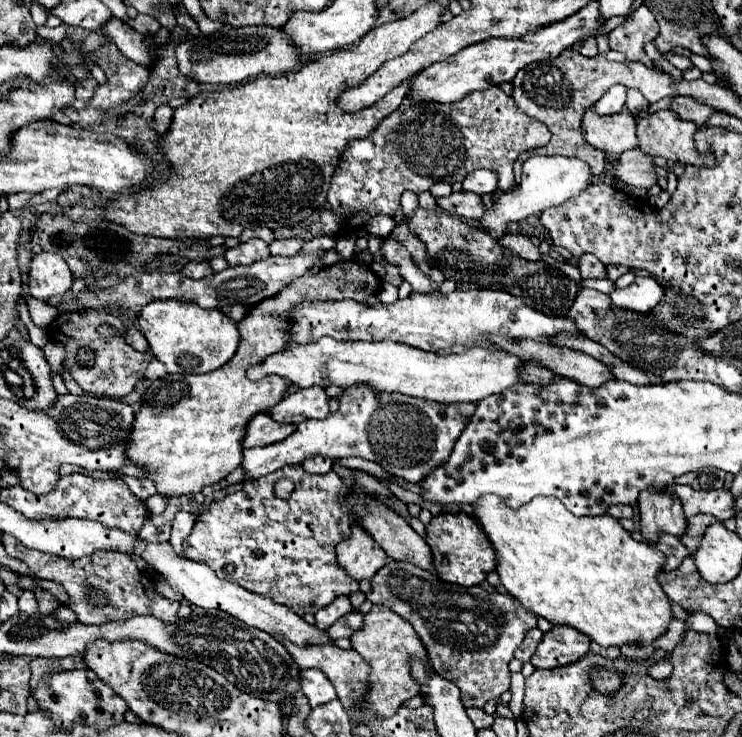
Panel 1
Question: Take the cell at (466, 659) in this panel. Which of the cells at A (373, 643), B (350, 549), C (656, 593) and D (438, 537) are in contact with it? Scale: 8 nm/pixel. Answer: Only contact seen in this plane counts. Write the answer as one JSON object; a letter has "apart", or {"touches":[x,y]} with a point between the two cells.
{"A":{"touches":[408,623]},"B":{"touches":[375,573]},"C":{"touches":[523,605]},"D":{"touches":[454,583]}}

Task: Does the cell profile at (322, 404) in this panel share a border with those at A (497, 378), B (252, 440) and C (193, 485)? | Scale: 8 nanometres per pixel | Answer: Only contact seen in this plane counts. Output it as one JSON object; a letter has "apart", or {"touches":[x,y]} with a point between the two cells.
{"A":{"touches":[313,385]},"B":{"touches":[279,421]},"C":{"touches":[275,403]}}

